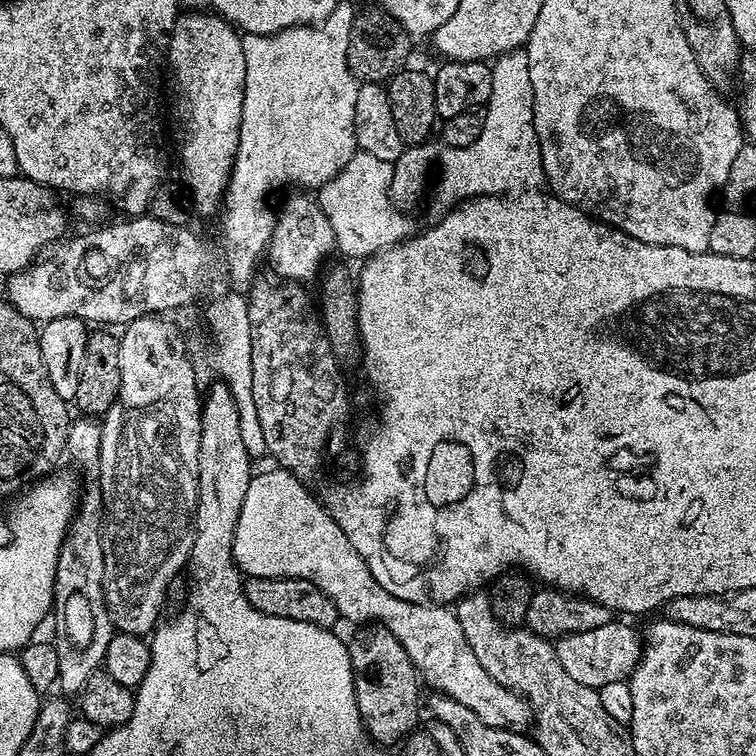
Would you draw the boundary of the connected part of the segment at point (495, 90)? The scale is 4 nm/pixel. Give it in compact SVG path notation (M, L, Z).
M524 50L514 52L506 52L503 56L497 56L491 65L492 70L492 97L488 99L486 107L483 109L484 125L482 126L482 134L478 134L478 142L470 142L470 146L466 146L468 152L451 152L448 148L448 156L444 158L444 196L448 196L448 200L452 200L455 205L462 200L467 200L473 196L503 196L505 194L515 193L517 190L527 189L529 186L536 186L544 180L544 167L542 166L542 154L538 146L538 134L534 130L534 86L530 86L530 62L528 61L528 53Z

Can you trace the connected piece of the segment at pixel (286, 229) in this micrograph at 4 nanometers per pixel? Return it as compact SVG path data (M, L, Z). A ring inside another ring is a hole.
M296 194L300 196L288 196L284 200L284 205L278 208L276 212L276 230L271 240L268 241L266 249L266 260L276 267L277 277L280 278L304 278L300 276L317 275L318 269L321 269L329 259L328 255L334 252L334 243L330 224L324 219L318 211L317 201L308 194Z

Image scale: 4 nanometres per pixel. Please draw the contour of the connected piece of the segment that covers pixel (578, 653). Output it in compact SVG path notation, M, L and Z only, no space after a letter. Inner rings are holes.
M613 622L594 630L561 636L555 641L554 647L558 662L562 662L562 670L566 670L574 682L582 682L582 686L598 690L610 682L627 681L631 677L640 661L642 636L628 624Z

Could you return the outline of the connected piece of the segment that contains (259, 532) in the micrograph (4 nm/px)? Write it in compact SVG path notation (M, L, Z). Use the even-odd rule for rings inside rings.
M272 466L269 472L257 471L246 490L246 502L242 502L242 510L238 514L238 526L232 539L232 561L245 577L249 576L293 576L299 580L309 580L340 612L341 617L349 620L352 626L365 624L381 624L398 642L402 642L402 650L410 654L410 662L423 683L428 684L439 695L454 698L454 702L462 702L466 710L474 710L486 726L505 728L511 732L523 733L524 728L533 723L532 707L517 692L504 688L486 670L482 670L478 658L474 658L474 650L470 650L470 642L466 642L466 634L462 634L462 626L458 626L455 611L448 606L431 604L411 604L378 586L374 574L370 574L370 566L362 562L362 554L350 546L350 538L342 534L342 526L334 522L327 507L320 504L308 493L309 485L300 480L285 468Z

